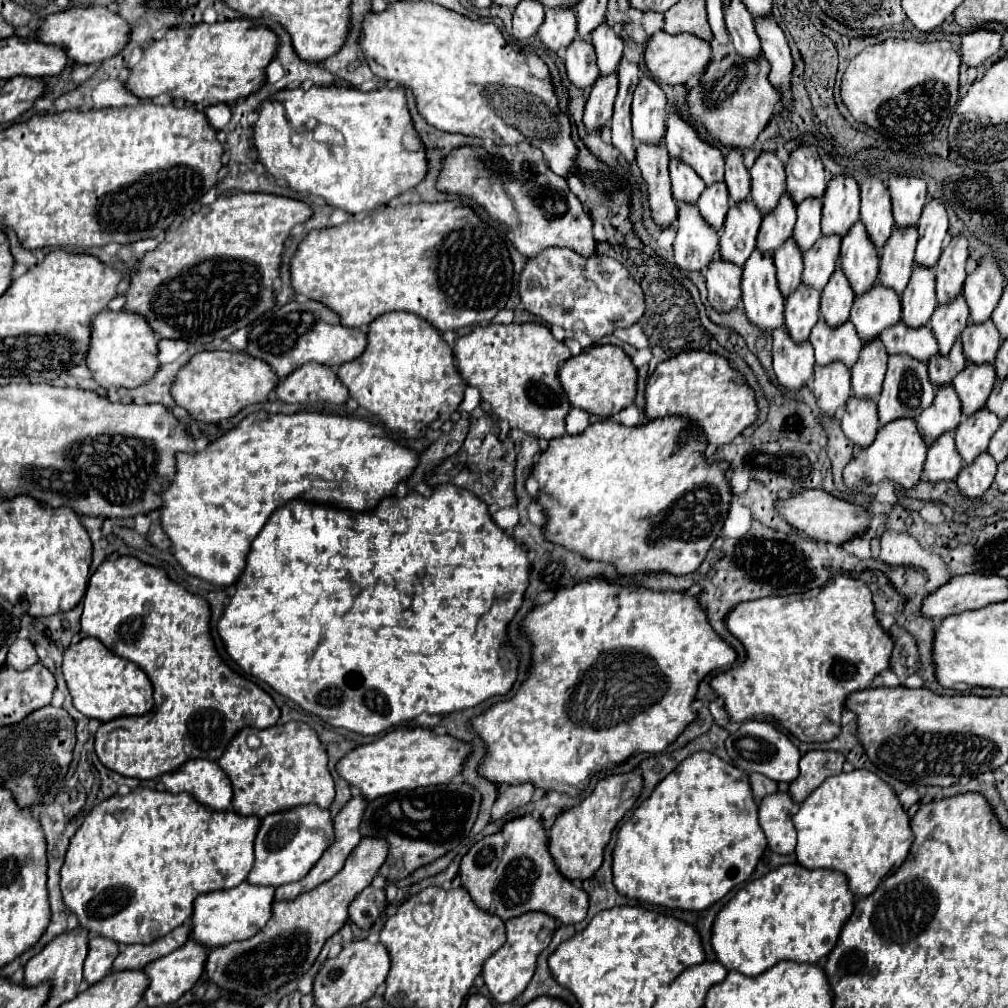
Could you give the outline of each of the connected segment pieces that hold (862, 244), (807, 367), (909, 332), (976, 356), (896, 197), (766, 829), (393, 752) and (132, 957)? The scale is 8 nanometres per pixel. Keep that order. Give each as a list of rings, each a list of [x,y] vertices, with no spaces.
[[[855,223],[849,235],[843,237],[839,267],[845,273],[855,295],[865,295],[877,283],[879,255],[867,237],[863,223]]]
[[[783,327],[773,331],[773,371],[791,393],[801,391],[813,379],[815,359],[811,343],[793,343]]]
[[[897,323],[895,327],[883,331],[879,335],[889,355],[911,355],[921,363],[929,363],[931,355],[937,355],[937,343],[929,327],[911,329],[905,323]]]
[[[989,319],[987,323],[981,323],[981,325],[969,323],[967,329],[961,333],[961,343],[963,343],[963,355],[967,363],[993,365],[1001,345],[1001,337]]]
[[[891,177],[887,181],[893,219],[895,225],[905,231],[911,225],[917,225],[923,205],[927,201],[927,187],[925,181],[919,177]]]
[[[787,793],[767,795],[759,803],[759,825],[767,837],[767,849],[773,853],[793,853],[797,845],[797,831],[791,817],[799,811],[797,803],[791,803]]]
[[[397,727],[367,745],[351,749],[339,759],[335,769],[351,787],[357,787],[363,797],[373,801],[401,789],[447,783],[459,775],[467,753],[469,747],[449,735],[437,735],[425,727]]]
[[[183,923],[183,927],[171,931],[171,935],[165,935],[163,939],[157,939],[151,945],[125,945],[119,955],[115,957],[113,971],[125,971],[125,969],[143,969],[147,963],[169,955],[171,951],[179,949],[189,939],[189,923]]]

